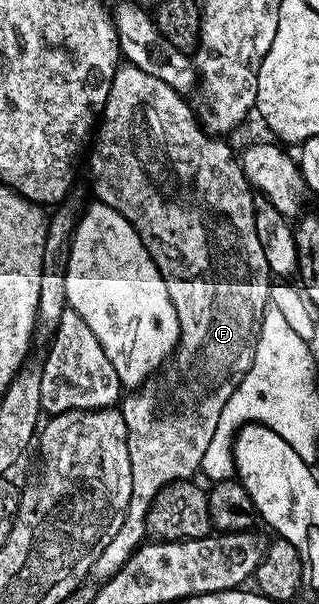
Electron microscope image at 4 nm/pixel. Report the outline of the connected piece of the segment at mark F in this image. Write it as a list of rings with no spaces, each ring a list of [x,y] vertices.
[[[121,64],[112,80],[108,102],[103,107],[102,120],[91,146],[95,200],[114,207],[114,211],[121,213],[138,230],[145,242],[151,243],[148,254],[164,276],[166,291],[170,291],[180,324],[180,341],[171,360],[159,373],[123,398],[132,472],[130,507],[118,535],[114,535],[106,551],[98,555],[91,571],[93,578],[114,576],[140,548],[148,531],[146,519],[152,500],[162,487],[175,481],[187,481],[200,473],[202,455],[206,455],[206,447],[210,447],[210,439],[214,439],[218,427],[218,415],[222,415],[222,407],[226,407],[238,383],[246,379],[250,363],[254,363],[262,317],[270,304],[270,272],[255,231],[254,190],[244,177],[237,154],[232,154],[231,147],[224,142],[227,140],[210,135],[198,113],[196,117],[187,103],[178,91],[153,75],[132,64]]]

